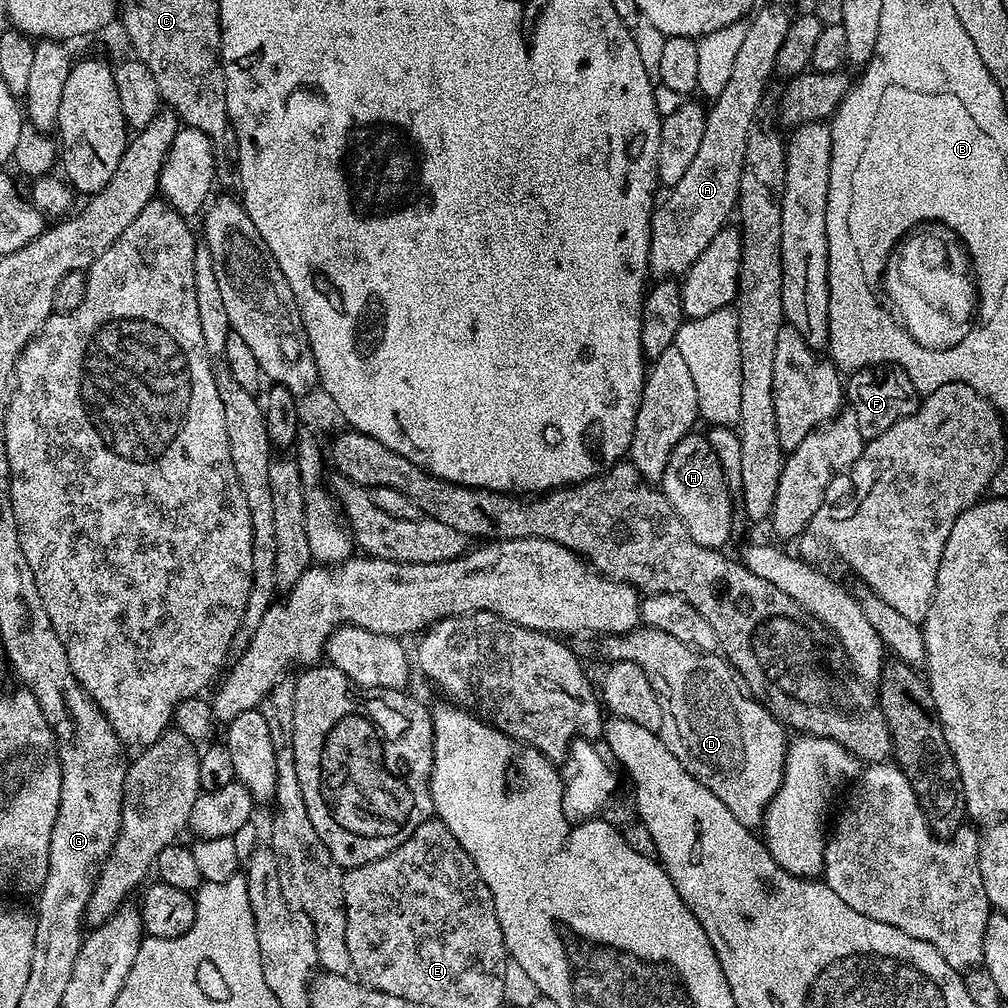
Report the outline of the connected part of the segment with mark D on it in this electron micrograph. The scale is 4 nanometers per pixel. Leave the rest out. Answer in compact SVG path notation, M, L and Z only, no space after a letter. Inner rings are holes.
M637 626L631 632L608 634L603 640L600 652L605 656L605 661L634 662L642 666L646 678L650 678L650 686L654 686L654 694L662 706L662 726L658 735L670 754L674 754L674 758L678 758L686 771L702 782L702 786L706 786L714 798L722 798L726 810L730 810L730 814L734 814L742 826L755 829L763 821L764 811L768 809L784 777L785 727L763 704L746 694L735 668L723 655L697 652L670 634L647 626Z

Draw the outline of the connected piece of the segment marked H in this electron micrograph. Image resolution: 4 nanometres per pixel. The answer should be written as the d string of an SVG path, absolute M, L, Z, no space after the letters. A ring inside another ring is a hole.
M691 434L684 436L674 446L670 454L670 462L666 462L666 470L658 481L664 496L670 502L670 506L678 514L682 526L703 548L723 549L728 536L733 535L732 509L733 493L729 492L722 466L718 466L718 458L714 458L714 450L710 450L710 442L707 435Z

